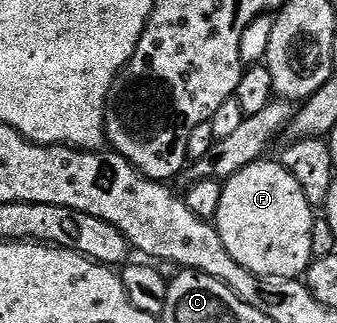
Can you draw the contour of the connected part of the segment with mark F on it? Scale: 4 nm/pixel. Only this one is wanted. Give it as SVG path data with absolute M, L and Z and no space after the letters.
M277 160L254 161L222 186L216 228L228 255L259 279L301 278L314 260L312 223L315 210L304 199L300 183Z

